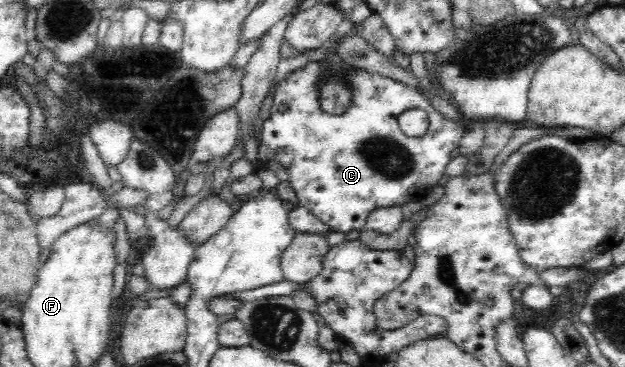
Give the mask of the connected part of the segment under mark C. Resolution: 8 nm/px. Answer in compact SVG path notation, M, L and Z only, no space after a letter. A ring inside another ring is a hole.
M308 62L304 68L292 72L282 80L272 93L274 102L269 110L270 118L264 120L260 132L258 158L266 170L276 173L281 182L288 182L298 197L298 206L308 209L322 223L330 226L334 232L361 231L369 214L386 207L400 207L406 202L420 201L445 175L446 165L452 157L452 150L459 145L464 128L437 112L420 92L414 88L381 76L376 71L344 70L344 74L334 74L334 80L328 72L326 62ZM330 81L342 81L351 90L351 104L342 115L327 114L321 108L321 89ZM420 108L427 113L429 126L424 136L410 138L399 127L398 116L406 110ZM286 148L292 153L292 166L281 170L275 159L276 151Z

